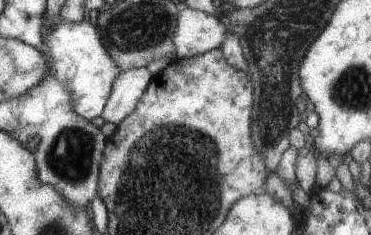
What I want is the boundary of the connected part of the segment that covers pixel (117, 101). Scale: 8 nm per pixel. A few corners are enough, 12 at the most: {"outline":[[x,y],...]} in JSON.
{"outline":[[120,71],[99,114],[117,125],[135,107],[152,75]]}

